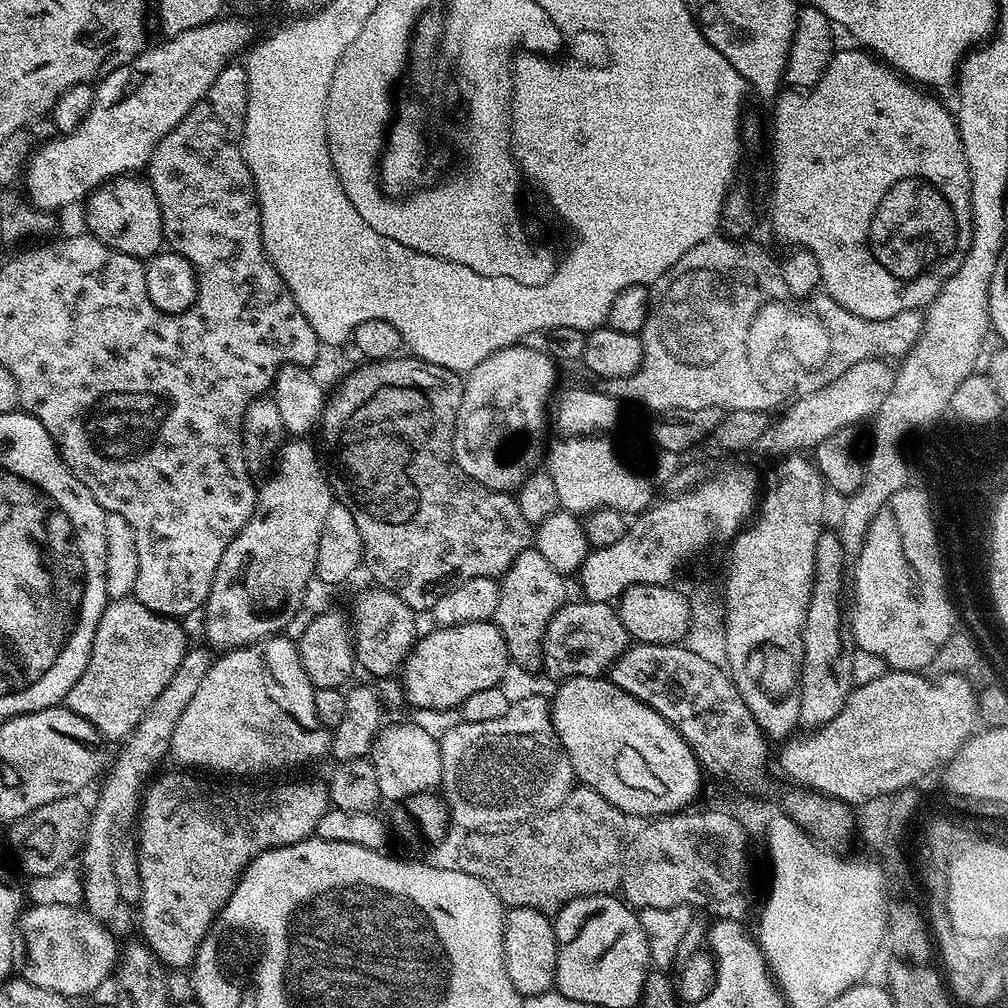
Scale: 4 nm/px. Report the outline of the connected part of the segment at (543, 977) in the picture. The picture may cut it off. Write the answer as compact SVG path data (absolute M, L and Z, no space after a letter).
M508 908L505 911L506 974L510 974L510 982L514 982L514 990L518 990L522 998L553 991L559 949L556 945L556 926L550 919L549 913L539 912L533 908Z

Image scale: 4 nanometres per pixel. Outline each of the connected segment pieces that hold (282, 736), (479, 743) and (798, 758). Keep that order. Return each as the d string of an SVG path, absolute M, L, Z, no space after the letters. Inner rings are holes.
M285 635L268 636L246 647L229 649L213 661L197 693L190 698L190 706L186 706L182 718L178 718L170 749L171 759L176 759L180 763L177 765L188 770L203 770L208 774L225 772L228 778L252 778L255 772L296 768L299 764L327 757L330 732L319 721L314 692L315 688L302 666L297 643Z
M524 696L521 700L513 699L506 714L503 714L502 718L491 719L490 722L456 722L456 725L445 736L439 737L439 741L442 754L442 774L439 787L442 789L444 801L448 803L448 815L451 823L455 827L457 824L458 827L464 828L465 833L496 830L501 826L512 826L517 822L527 821L528 817L536 815L537 812L554 810L554 806L562 806L564 799L572 793L574 787L572 763L564 747L560 745L560 739L552 725L552 710L549 701L543 700L540 696Z
M888 670L882 678L874 678L874 682L853 687L846 706L842 706L842 714L838 714L834 722L826 722L826 726L800 734L804 736L783 741L779 745L780 772L788 782L807 788L809 792L833 796L849 806L864 806L881 796L919 785L923 776L930 775L935 768L943 769L972 737L972 723L977 720L976 698L966 677L941 675L929 678L918 672Z

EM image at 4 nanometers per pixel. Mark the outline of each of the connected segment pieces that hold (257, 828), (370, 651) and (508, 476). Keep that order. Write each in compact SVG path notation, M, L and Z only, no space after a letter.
M176 770L180 772L168 772L165 776L157 775L155 779L147 785L142 797L142 803L138 813L138 823L134 828L134 847L136 850L136 861L138 870L142 878L142 898L138 905L140 911L140 928L144 931L142 935L143 943L152 949L152 953L160 959L161 964L172 968L187 969L195 961L196 951L200 948L200 943L206 938L210 926L216 921L216 915L226 906L230 894L236 888L240 875L248 869L248 863L258 854L267 852L269 848L281 848L290 846L294 842L302 842L309 839L315 833L318 822L328 813L330 801L328 789L323 783L320 784L252 784L256 782L224 782L228 784L215 784L215 779L205 778L200 774L193 774L188 770Z
M371 586L356 596L350 611L352 629L352 650L356 654L356 663L365 668L372 676L392 676L401 671L412 645L418 639L416 632L417 613L398 594L379 586Z
M521 342L498 350L482 362L478 362L476 369L467 373L462 406L458 406L452 453L456 455L458 466L462 466L462 470L470 478L495 492L511 493L524 483L533 471L532 463L536 460L536 447L544 436L544 427L547 429L550 424L550 401L557 391L558 364L547 351L539 347L527 348L528 346L527 343Z

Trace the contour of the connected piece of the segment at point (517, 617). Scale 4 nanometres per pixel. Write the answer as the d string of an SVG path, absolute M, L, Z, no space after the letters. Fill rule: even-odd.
M535 546L522 550L514 558L511 568L499 577L500 597L494 622L506 642L509 661L520 668L540 668L544 658L544 641L548 636L550 618L566 602L564 584L566 578Z

